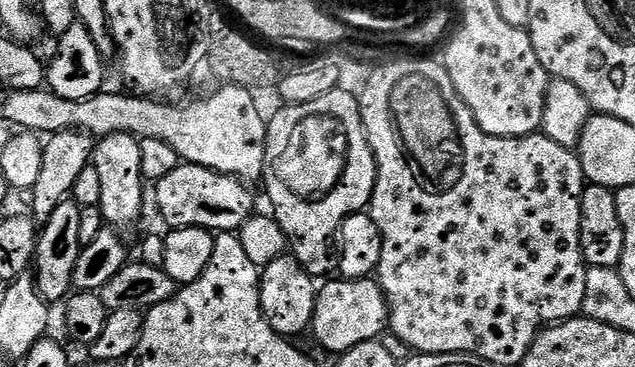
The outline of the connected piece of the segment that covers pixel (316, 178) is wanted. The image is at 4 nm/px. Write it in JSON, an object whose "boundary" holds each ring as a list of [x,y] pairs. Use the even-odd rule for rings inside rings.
{"boundary":[[[338,87],[327,95],[319,95],[319,99],[311,99],[311,103],[282,104],[280,108],[267,121],[269,130],[263,186],[273,208],[270,209],[271,215],[279,227],[283,227],[285,238],[289,241],[288,252],[314,279],[325,279],[339,269],[334,238],[340,234],[341,224],[352,213],[362,212],[368,206],[377,182],[377,164],[363,127],[361,102],[354,94],[352,97],[345,87]]]}

